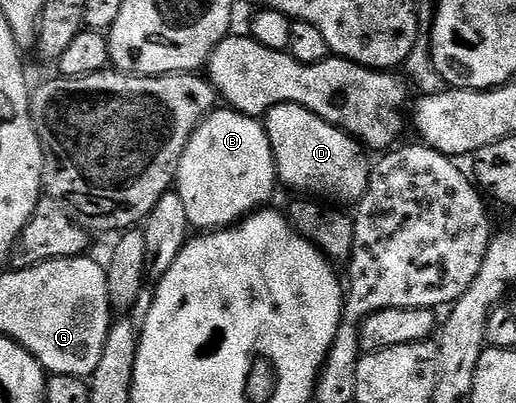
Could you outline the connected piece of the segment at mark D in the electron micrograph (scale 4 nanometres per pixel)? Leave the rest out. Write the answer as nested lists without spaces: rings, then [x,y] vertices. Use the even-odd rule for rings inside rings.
[[[294,102],[279,104],[264,115],[263,125],[271,140],[280,185],[298,190],[298,195],[329,204],[356,204],[367,192],[371,158],[366,147],[344,130],[315,116]]]

